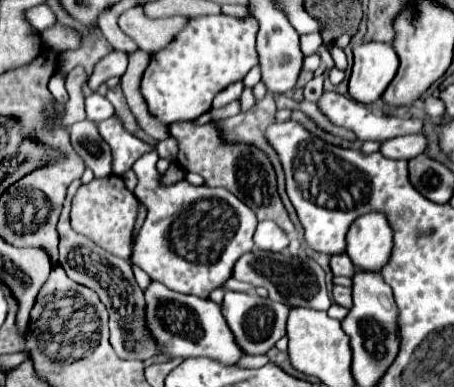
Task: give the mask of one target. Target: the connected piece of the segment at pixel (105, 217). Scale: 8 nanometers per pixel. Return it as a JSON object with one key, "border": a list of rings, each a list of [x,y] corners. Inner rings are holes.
{"border":[[[108,175],[104,179],[94,179],[88,185],[82,185],[72,199],[70,221],[72,229],[96,241],[102,249],[122,259],[130,257],[130,235],[138,211],[138,201],[132,191],[126,189],[124,179],[118,175]]]}

